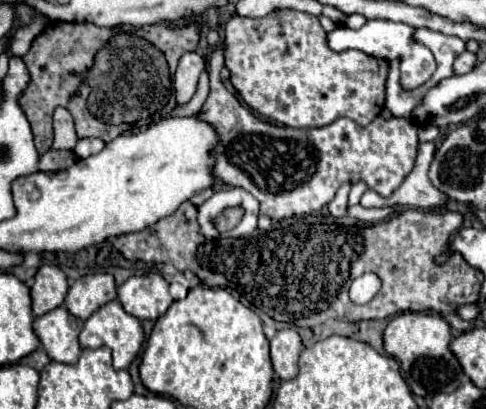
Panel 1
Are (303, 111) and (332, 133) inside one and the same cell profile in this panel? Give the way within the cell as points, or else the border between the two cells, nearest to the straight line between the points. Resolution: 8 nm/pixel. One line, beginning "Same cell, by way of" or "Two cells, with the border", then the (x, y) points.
Two cells, with the border (271, 122), (290, 126), (291, 128), (320, 128), (321, 126), (332, 124), (337, 118), (342, 117), (354, 120), (359, 126), (368, 126), (371, 123)

